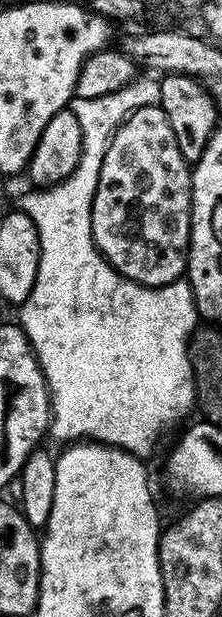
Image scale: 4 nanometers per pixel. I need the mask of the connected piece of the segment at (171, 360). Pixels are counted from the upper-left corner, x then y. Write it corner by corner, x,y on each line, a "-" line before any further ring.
136,77
129,85
117,89
117,93
105,93
105,97
93,97
92,99
72,98
69,109
77,117
81,125
83,134
83,152
79,158
77,169
69,177
65,177
60,183
55,183
51,187
42,189
31,189
31,192
24,197
20,203
17,203
18,210
24,211
37,225
39,234
39,268
37,269
37,281
33,285
33,293
18,308
19,319
23,332
31,342
31,347
35,351
35,360
39,362
39,367
43,370
43,376
47,382
47,392
51,394
51,425
49,428
50,438
67,439
66,441
90,441
92,443
107,443
110,447
121,447
131,455
142,456
143,446
151,443
166,427
174,425
178,419
183,419
187,415
190,407
196,406
195,398
195,373
191,369
191,358
187,352
191,332
197,327
197,312
195,309
195,298
191,292
191,285
186,278
173,281
169,285
160,287
146,287
140,283
134,283
125,278
121,273
117,273
107,264
100,253
99,248
95,246
95,238
91,235
91,206
93,197
97,189
97,177
101,177
101,161
105,157
105,149
111,144
111,136
115,134
116,129
129,118
129,116
142,107
153,107
159,102
159,79
147,77
143,79

